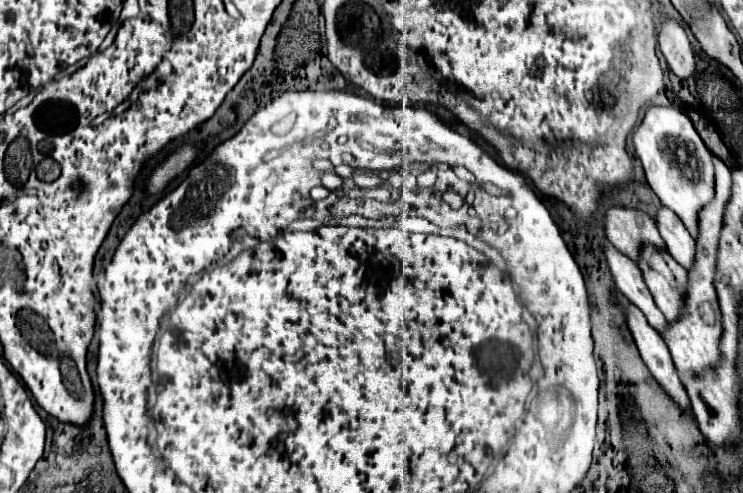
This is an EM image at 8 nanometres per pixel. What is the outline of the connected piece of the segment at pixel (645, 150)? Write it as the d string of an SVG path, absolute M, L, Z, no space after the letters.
M648 107L642 125L634 131L634 147L644 165L648 185L660 203L674 211L690 235L698 239L698 213L714 199L714 163L690 117L678 107Z

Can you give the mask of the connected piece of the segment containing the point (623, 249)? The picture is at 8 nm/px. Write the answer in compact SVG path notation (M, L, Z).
M610 207L604 217L604 225L610 243L614 243L614 247L634 263L638 263L646 243L658 251L666 251L666 243L660 237L654 219L640 209Z

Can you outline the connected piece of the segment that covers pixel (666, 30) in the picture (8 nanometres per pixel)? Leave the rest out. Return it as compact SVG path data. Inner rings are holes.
M666 17L662 21L658 45L676 77L690 79L696 75L696 61L694 61L690 41L688 41L684 29L674 19Z

